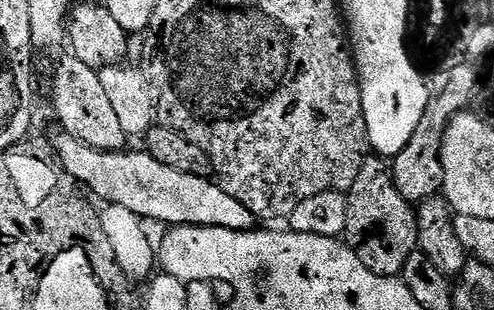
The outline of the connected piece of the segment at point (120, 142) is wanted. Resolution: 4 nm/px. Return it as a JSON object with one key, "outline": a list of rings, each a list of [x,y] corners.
{"outline":[[[71,54],[65,56],[59,62],[52,82],[54,108],[62,124],[61,129],[86,142],[91,148],[104,152],[123,151],[127,147],[128,137],[103,89],[99,71]]]}

